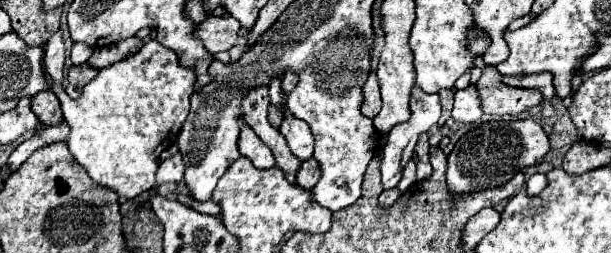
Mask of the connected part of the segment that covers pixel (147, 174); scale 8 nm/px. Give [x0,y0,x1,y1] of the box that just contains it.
[51,40,197,198]

